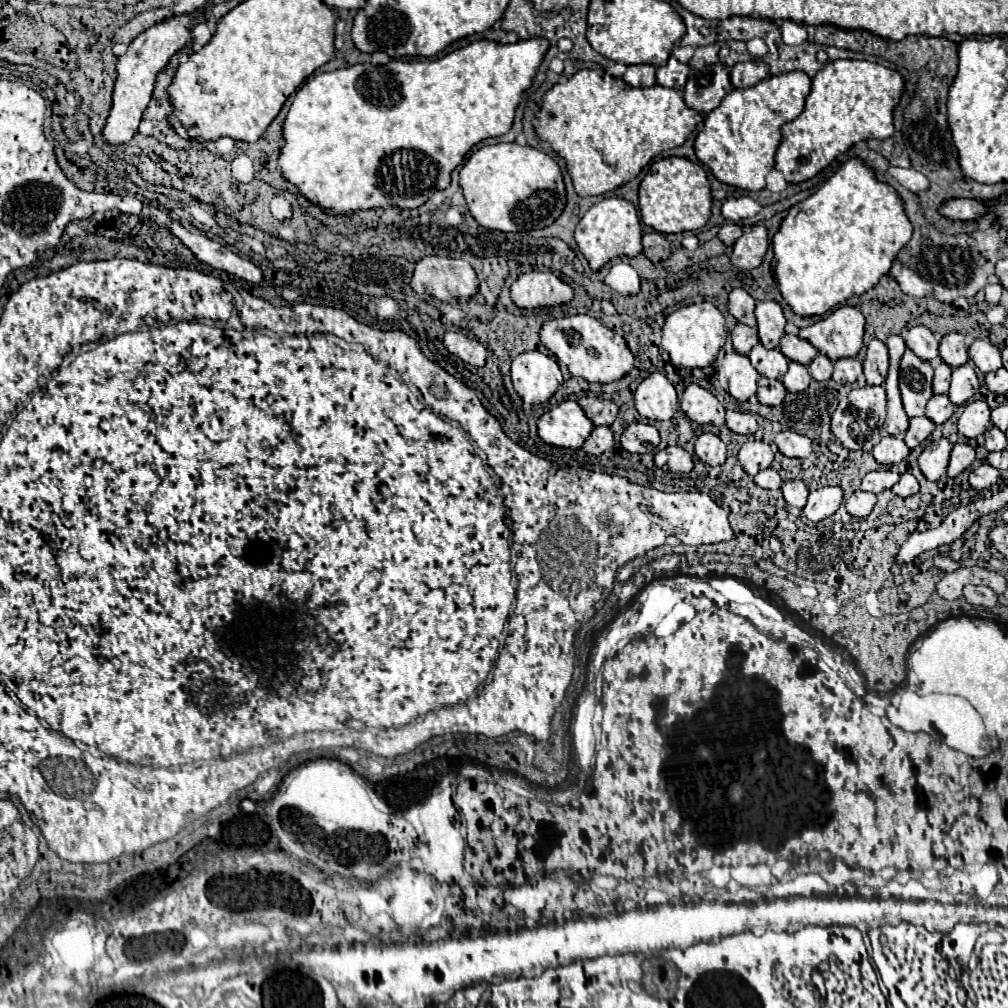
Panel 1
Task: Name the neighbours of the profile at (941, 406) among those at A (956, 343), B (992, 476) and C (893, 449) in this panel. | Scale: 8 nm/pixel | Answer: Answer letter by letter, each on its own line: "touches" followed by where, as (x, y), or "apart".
A: apart
B: apart
C: apart

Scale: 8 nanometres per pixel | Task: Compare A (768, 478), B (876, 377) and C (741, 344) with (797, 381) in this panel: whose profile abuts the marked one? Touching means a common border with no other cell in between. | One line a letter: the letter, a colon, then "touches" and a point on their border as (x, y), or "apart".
A: apart
B: apart
C: apart

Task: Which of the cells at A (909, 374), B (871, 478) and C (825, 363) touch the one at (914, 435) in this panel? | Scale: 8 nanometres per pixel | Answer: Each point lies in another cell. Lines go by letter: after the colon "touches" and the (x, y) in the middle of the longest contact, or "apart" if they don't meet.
A: touches (916, 416)
B: apart
C: apart

